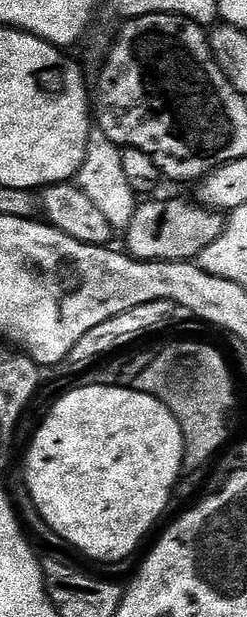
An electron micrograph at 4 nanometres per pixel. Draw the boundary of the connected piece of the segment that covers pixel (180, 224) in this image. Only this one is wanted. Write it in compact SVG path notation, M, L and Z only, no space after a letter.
M156 199L153 203L144 203L127 220L128 232L124 235L127 254L133 259L145 261L192 261L195 260L214 240L224 232L226 222L223 214L200 206L199 202L187 203L184 199Z

